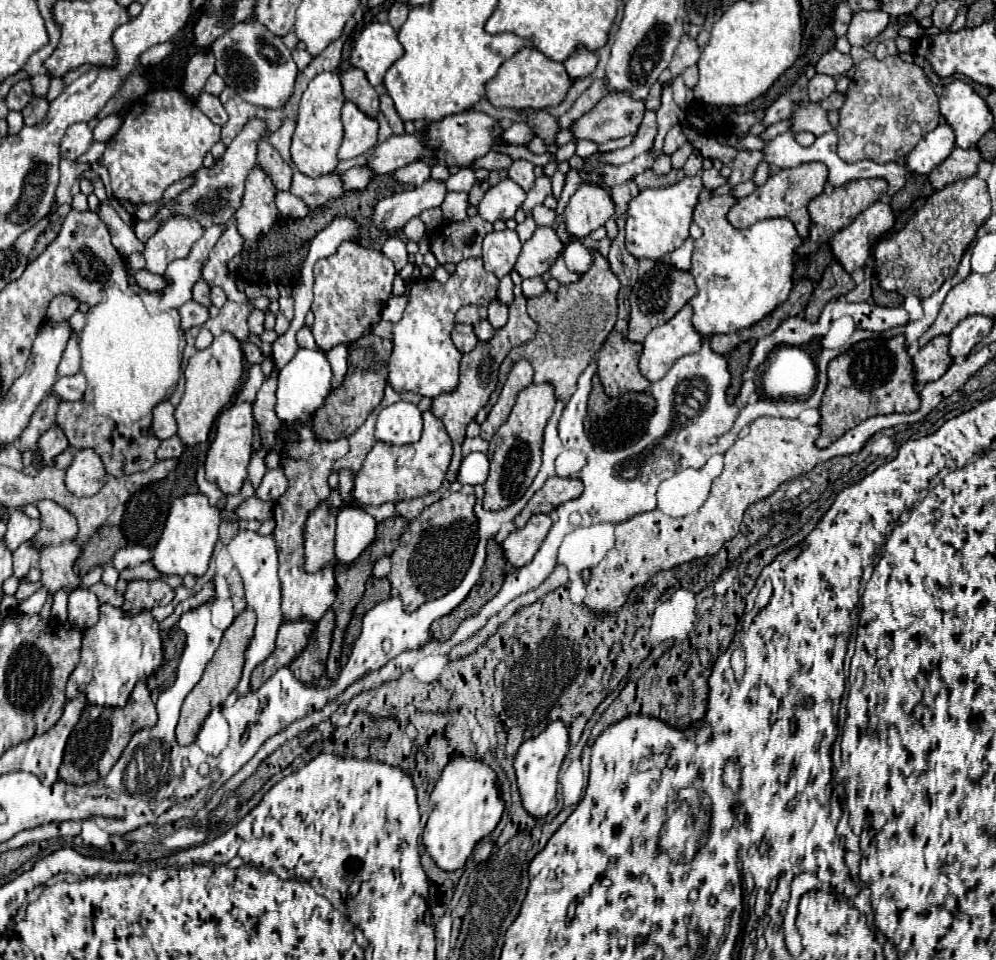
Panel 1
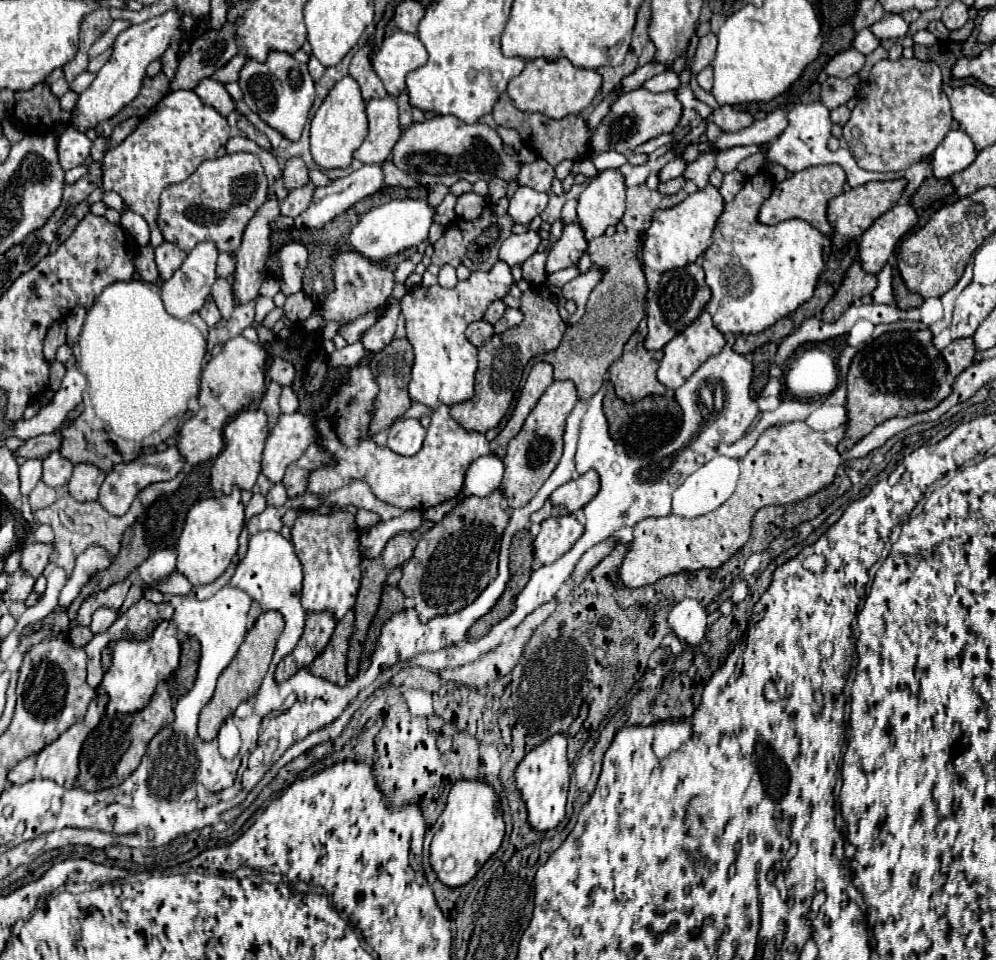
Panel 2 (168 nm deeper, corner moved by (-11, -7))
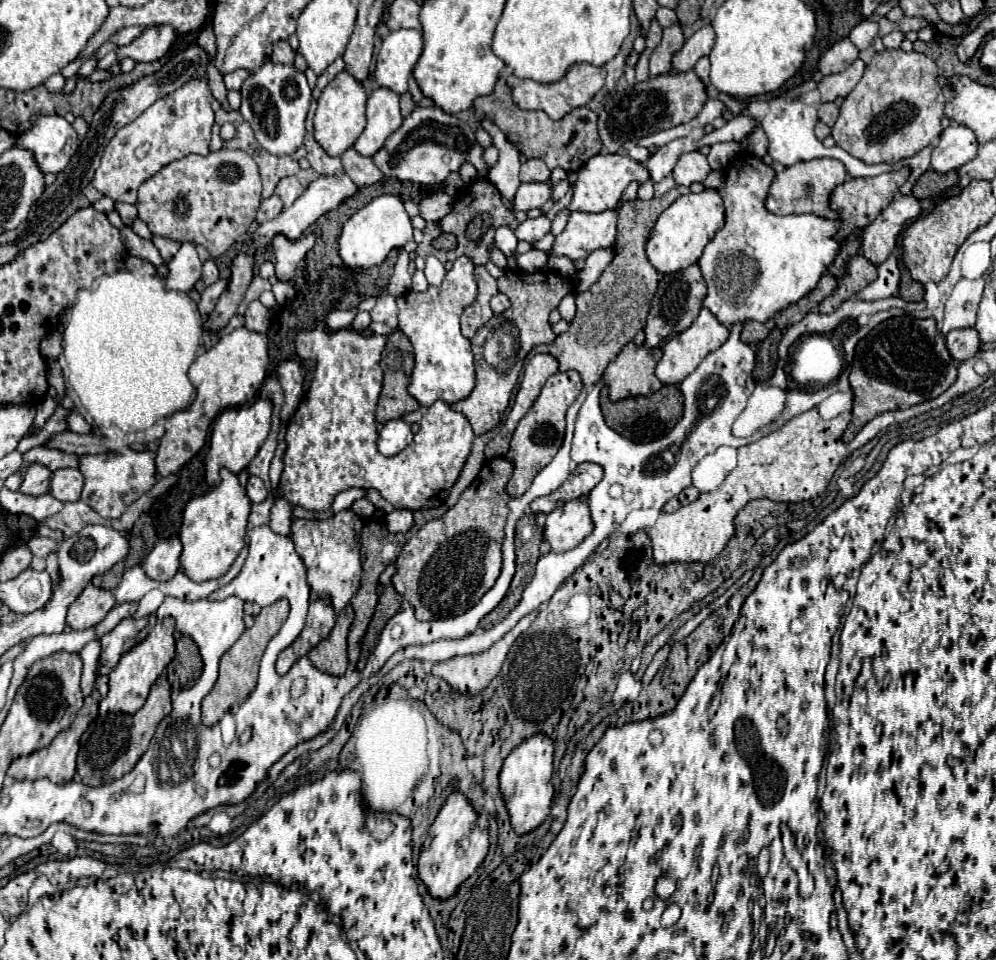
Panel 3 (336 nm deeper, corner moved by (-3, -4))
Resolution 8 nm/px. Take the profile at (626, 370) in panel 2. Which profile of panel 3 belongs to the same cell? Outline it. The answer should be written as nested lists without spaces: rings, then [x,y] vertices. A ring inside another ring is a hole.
[[[634,340],[628,342],[622,352],[608,364],[602,380],[610,388],[612,400],[624,400],[630,396],[654,394],[662,388],[662,382],[654,376],[656,360],[650,350]]]

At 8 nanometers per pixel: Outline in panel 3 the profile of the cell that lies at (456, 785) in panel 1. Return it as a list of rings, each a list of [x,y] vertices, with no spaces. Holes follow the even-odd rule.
[[[456,790],[446,798],[446,802],[440,808],[428,834],[430,834],[430,842],[420,852],[418,876],[434,898],[448,898],[458,890],[458,886],[468,876],[472,876],[476,872],[476,868],[486,858],[488,830],[478,826],[478,814],[476,814],[474,806],[462,792]]]

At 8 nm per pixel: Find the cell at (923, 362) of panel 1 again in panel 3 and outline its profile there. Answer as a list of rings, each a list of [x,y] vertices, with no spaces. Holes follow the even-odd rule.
[[[974,328],[952,330],[946,334],[946,348],[956,362],[964,362],[980,350],[980,338]]]

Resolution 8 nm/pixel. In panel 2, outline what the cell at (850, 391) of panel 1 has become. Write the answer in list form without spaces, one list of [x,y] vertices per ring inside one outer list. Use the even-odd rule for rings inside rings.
[[[902,321],[878,325],[876,331],[886,331],[878,339],[870,341],[864,349],[856,353],[848,371],[848,429],[838,449],[848,451],[862,437],[866,437],[876,425],[892,417],[906,417],[910,413],[928,411],[940,403],[940,385],[942,399],[952,393],[948,383],[948,365],[942,357],[940,373],[940,351],[932,343],[930,329],[904,331]]]

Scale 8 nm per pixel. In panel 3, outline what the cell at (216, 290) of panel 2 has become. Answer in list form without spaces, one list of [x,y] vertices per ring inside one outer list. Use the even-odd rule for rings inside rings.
[[[212,260],[204,262],[204,268],[202,268],[202,280],[206,286],[212,286],[216,280],[218,280],[218,268]]]

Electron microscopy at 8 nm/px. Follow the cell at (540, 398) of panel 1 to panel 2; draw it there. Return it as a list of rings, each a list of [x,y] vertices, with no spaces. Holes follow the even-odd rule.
[[[554,381],[540,397],[536,407],[530,411],[520,433],[508,443],[508,453],[504,457],[506,471],[502,479],[502,491],[512,509],[524,507],[536,495],[542,483],[550,477],[550,473],[556,469],[562,457],[562,435],[566,417],[570,415],[576,401],[578,395],[576,395],[576,385],[572,381]]]

